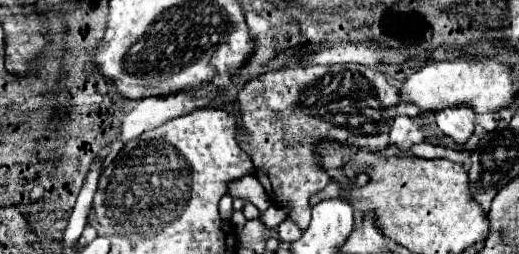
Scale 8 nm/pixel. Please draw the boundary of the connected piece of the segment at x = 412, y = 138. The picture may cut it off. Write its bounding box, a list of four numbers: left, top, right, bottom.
[388,116,426,154]

